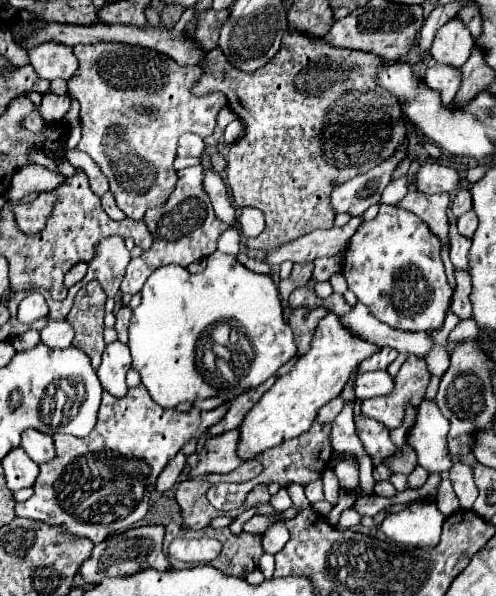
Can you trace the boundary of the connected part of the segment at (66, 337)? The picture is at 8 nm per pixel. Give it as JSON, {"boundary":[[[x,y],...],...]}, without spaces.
{"boundary":[[[48,320],[48,324],[40,330],[40,340],[50,348],[66,348],[72,344],[74,328],[70,328],[68,320]]]}

